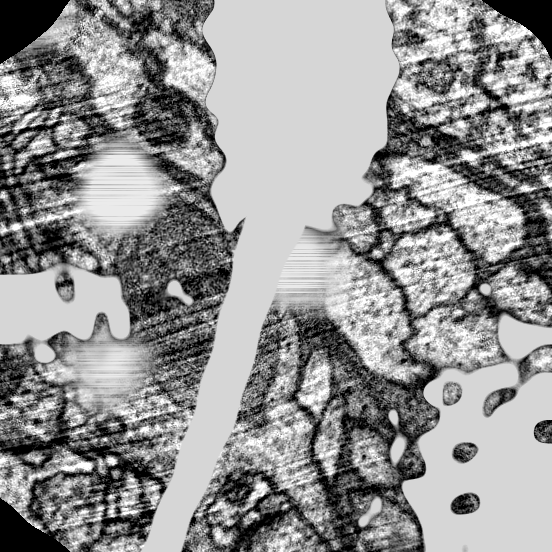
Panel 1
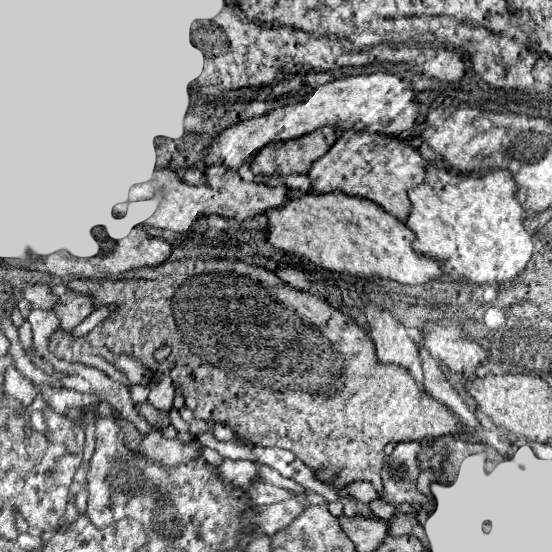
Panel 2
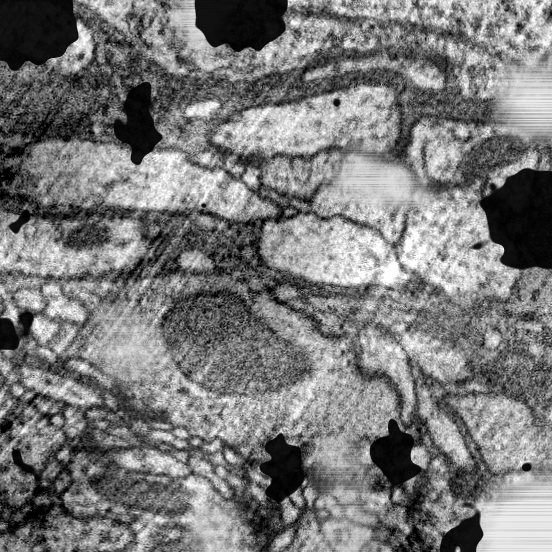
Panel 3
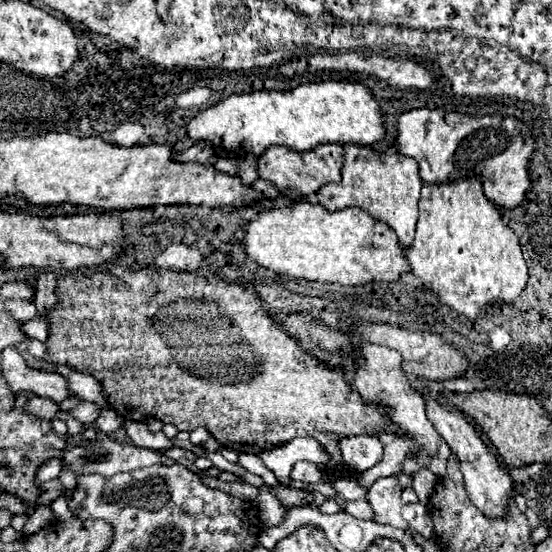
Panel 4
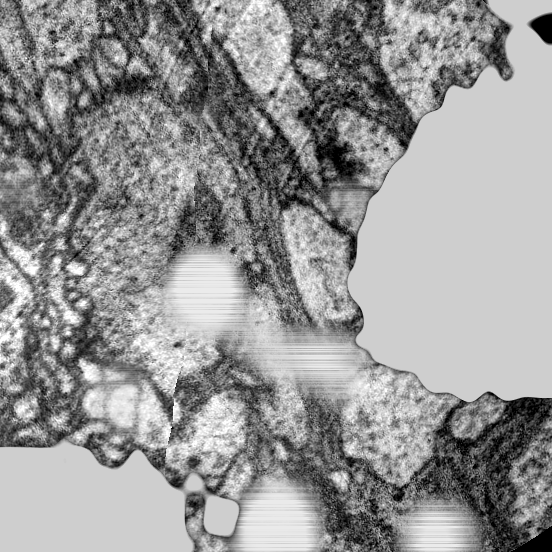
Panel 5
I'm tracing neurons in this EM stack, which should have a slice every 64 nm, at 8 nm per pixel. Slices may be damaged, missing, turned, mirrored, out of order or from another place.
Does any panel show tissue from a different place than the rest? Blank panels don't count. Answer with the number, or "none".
none

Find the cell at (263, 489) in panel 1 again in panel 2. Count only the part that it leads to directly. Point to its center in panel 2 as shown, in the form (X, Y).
(400, 472)

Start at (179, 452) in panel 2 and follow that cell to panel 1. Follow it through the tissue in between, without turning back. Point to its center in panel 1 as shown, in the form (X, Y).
(53, 370)

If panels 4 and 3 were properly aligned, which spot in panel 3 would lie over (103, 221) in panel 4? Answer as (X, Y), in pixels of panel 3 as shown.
(111, 225)

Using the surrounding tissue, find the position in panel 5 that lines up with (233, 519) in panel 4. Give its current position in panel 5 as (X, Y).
(2, 373)

